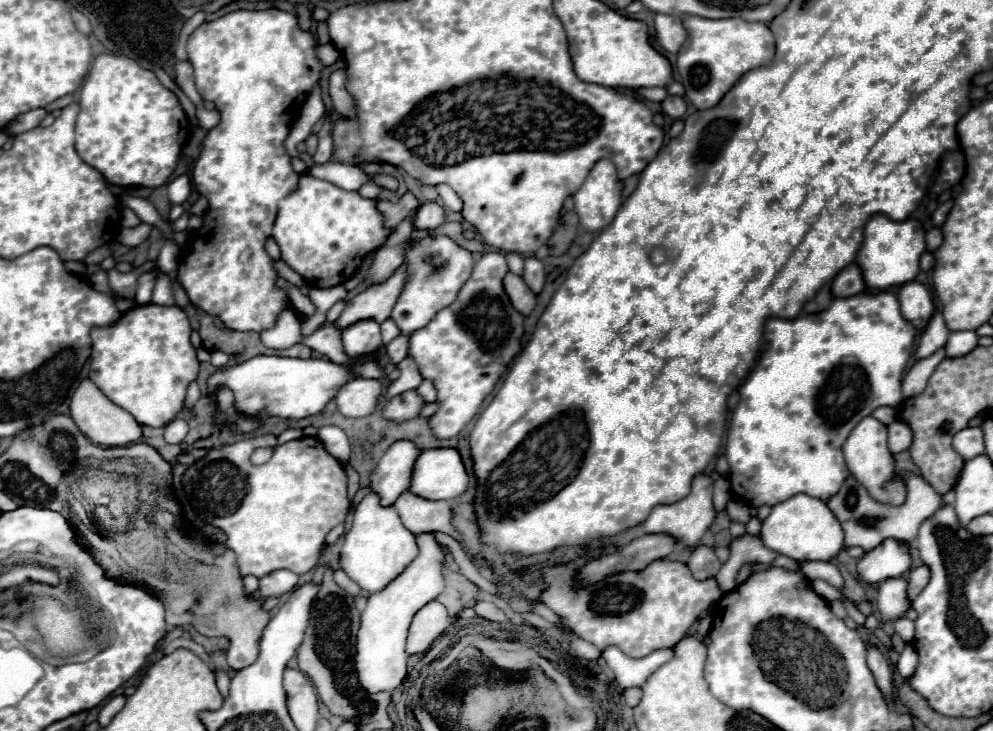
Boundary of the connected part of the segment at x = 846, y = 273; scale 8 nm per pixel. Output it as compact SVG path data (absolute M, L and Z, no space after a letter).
M856 262L848 264L842 272L838 272L838 276L832 280L832 294L834 298L846 298L852 294L858 294L866 288L860 266Z

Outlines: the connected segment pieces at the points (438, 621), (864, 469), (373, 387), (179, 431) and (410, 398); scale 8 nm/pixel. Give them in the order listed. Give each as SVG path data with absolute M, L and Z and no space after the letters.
M432 600L428 602L428 606L424 606L424 610L418 610L412 624L410 624L410 632L408 632L408 644L406 644L406 652L408 654L418 654L418 652L426 652L430 648L430 644L452 624L446 608Z
M872 416L862 418L860 424L850 432L848 440L844 442L842 452L844 452L846 464L850 468L850 474L868 488L872 498L876 498L878 502L892 502L892 504L904 502L904 486L900 486L900 482L892 482L894 460L886 446L886 426L882 422L878 422Z
M354 378L340 388L336 396L336 406L346 418L370 416L382 396L382 384L374 378Z
M172 420L172 422L164 428L164 440L166 440L168 444L180 444L186 434L188 434L188 424L186 424L184 420Z
M408 390L404 394L394 396L388 402L388 406L384 408L384 416L394 422L404 422L404 420L416 418L424 406L426 406L426 400L416 390Z

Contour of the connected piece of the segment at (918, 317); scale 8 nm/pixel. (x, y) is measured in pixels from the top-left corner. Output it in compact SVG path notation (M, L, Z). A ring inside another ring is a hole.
M906 282L898 290L898 302L904 318L908 318L908 322L912 322L918 330L924 330L934 312L928 290L920 282Z

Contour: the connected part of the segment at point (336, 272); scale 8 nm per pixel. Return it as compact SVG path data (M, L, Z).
M310 174L300 176L296 192L280 202L272 232L280 246L282 260L318 288L330 288L346 282L360 266L360 260L370 250L380 248L388 234L390 232L382 228L382 216L376 210L376 200L362 198L358 192L342 190Z

